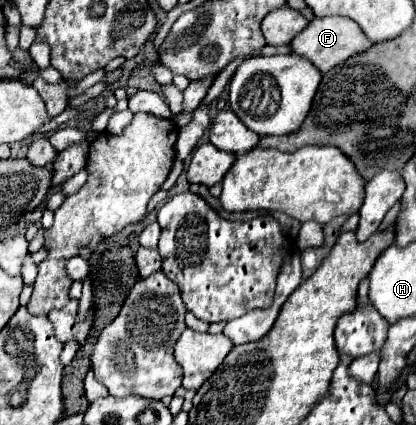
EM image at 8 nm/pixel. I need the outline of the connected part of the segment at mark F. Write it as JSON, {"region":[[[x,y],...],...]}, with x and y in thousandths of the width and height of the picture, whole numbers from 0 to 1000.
{"region":[[[827,38],[755,42],[740,56],[740,66],[731,66],[731,75],[721,75],[721,85],[712,85],[712,94],[702,94],[702,118],[712,127],[750,141],[750,151],[760,160],[769,160],[769,169],[788,169],[793,160],[813,155],[817,146],[827,146],[846,127],[875,122],[875,113],[889,113],[889,108],[894,108],[894,99],[865,75],[865,61]]]}

